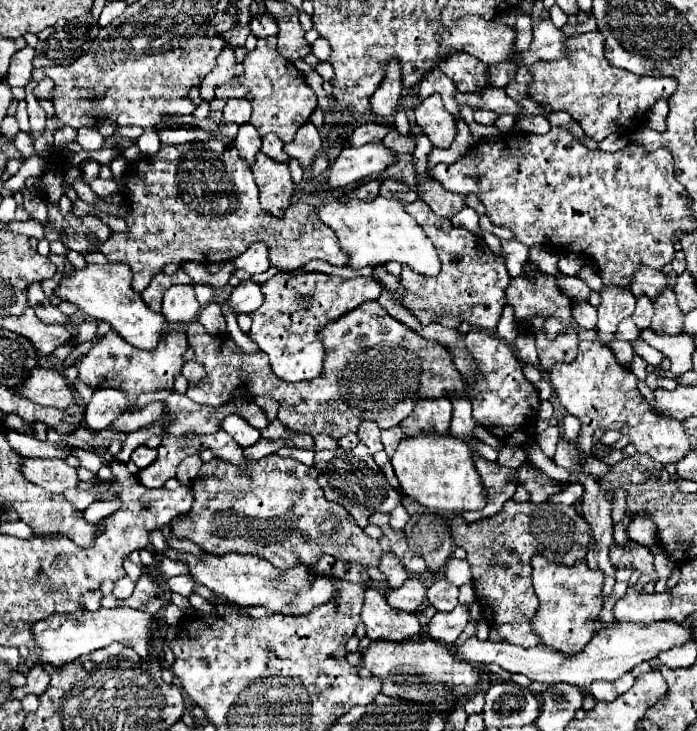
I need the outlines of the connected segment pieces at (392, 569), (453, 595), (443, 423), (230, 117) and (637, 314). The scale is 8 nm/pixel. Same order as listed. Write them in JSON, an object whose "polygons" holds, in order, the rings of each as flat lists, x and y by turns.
{"polygons":[[[385,553,385,555,383,555,379,569,385,573,385,577,387,577,387,581,389,581,389,587,401,587,401,585,411,577,409,571,403,567,401,559,397,559,397,557,391,555,391,553]],[[437,579,427,589,427,601,439,611,451,611,457,605,457,593,459,589,453,583,449,583,447,579]],[[419,399,409,417,405,417,399,427,405,435,415,435,421,431,449,433,453,405,449,399]],[[229,99,223,111,223,119,226,123,231,121,239,121,239,125,249,123,251,117,251,105,245,99]],[[639,297,637,299,637,307,635,307,631,319,643,331,643,329,649,329,651,317,653,317,653,303,651,303,651,299,649,297]]]}

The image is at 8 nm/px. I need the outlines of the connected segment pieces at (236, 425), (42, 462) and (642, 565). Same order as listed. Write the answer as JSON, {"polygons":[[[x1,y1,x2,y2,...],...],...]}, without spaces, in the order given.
{"polygons":[[[229,415,223,421,223,429,237,441,237,445,241,447,251,447,259,441,259,431,255,427,251,427,243,417,239,415]],[[25,459,21,463,21,473,31,483,53,493,79,487,77,471,61,459]],[[627,541,623,547,613,543,609,547,609,557,613,567,621,569,621,567,629,567,635,571,641,571,643,575,649,575,652,582,656,583,658,577,653,569,653,555,649,551,649,547,643,547,635,541]]]}

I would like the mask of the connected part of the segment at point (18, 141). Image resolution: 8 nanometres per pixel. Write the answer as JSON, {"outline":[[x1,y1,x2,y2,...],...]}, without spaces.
{"outline":[[17,133,17,137,13,139,13,143,15,143,15,147,25,155,25,159,29,159,29,157,37,157,39,153,33,149,33,141,31,141,31,137,27,135,27,133]]}

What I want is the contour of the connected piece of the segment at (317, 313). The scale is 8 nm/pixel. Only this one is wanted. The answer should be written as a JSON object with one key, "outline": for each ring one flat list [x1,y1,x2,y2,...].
{"outline":[[285,271,277,273,273,279,261,285,265,295,263,305,251,313,253,325,249,337,265,351,271,359,273,373,283,381,309,381,317,377,323,369,323,345,317,337,321,325,331,319,345,315,347,311,359,307,365,301,377,301,383,293,381,285,371,277,341,279,335,275,323,273,303,273,287,275]]}

